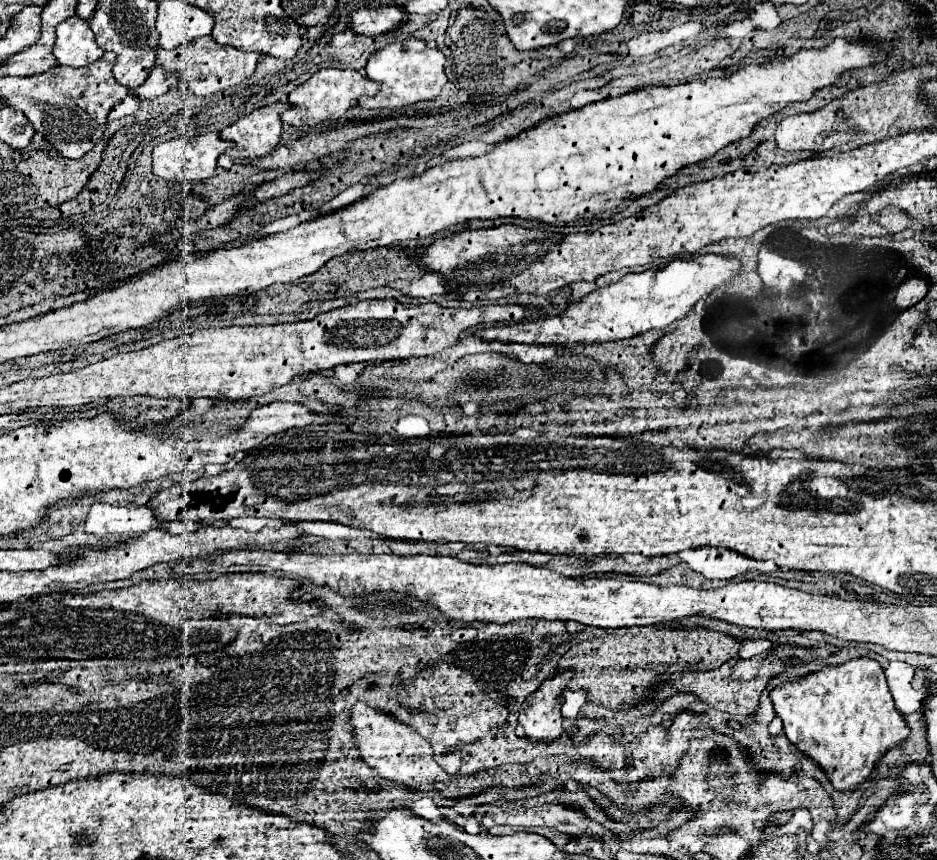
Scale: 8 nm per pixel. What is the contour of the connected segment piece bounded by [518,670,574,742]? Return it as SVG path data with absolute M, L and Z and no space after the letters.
M574 670L556 672L552 678L544 680L540 688L524 700L518 712L518 722L530 740L554 740L562 736L562 692L572 678Z

